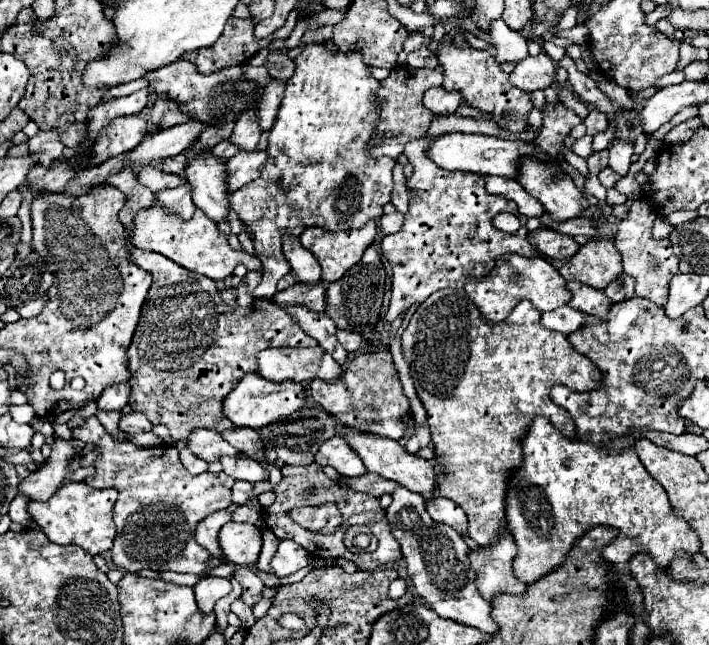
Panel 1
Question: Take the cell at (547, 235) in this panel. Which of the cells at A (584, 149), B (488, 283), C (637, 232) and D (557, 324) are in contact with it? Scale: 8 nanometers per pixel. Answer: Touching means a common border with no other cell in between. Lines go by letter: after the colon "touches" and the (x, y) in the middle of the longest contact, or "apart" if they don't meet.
A: apart
B: touches (544, 256)
C: apart
D: apart

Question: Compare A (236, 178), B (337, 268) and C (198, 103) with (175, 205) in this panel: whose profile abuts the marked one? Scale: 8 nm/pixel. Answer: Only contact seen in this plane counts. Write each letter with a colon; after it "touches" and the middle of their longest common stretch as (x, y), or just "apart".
A: apart
B: apart
C: apart

